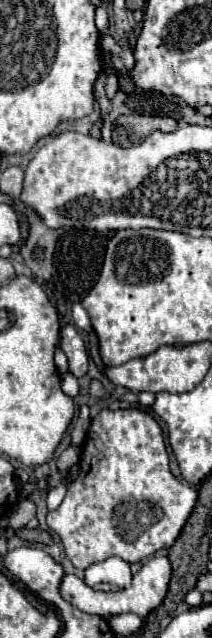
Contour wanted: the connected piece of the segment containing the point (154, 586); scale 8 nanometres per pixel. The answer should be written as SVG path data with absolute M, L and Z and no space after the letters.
M155 556L151 558L135 576L129 588L121 590L121 592L97 592L93 588L89 588L81 578L73 576L73 574L65 574L63 582L61 582L61 594L67 602L71 602L75 608L87 612L87 614L97 614L97 616L117 616L117 614L137 614L141 618L145 618L151 610L155 610L165 594L167 594L167 584L171 580L171 574L167 574L167 566L169 566L169 558L167 556Z

